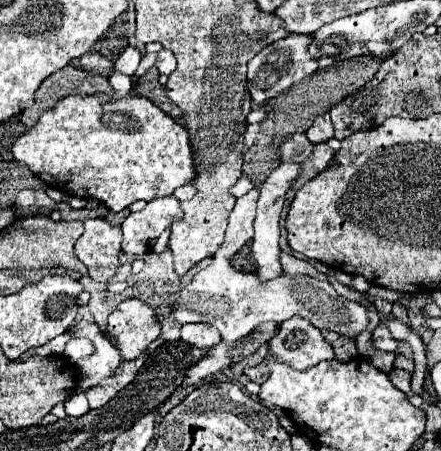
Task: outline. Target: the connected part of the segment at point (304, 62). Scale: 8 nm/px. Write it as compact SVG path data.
M287 35L269 47L261 49L247 67L247 83L249 83L249 93L255 105L263 105L267 99L279 95L281 91L287 91L291 85L301 81L303 77L309 77L317 73L319 65L317 61L309 55L309 45L311 45L311 35Z

